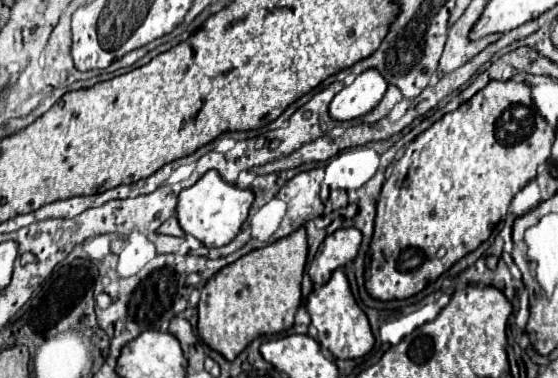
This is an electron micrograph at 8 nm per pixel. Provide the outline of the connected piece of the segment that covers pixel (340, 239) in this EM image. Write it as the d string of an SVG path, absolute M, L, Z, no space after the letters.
M355 227L337 229L329 237L325 237L309 267L309 275L315 287L325 285L335 269L351 263L357 257L359 245L361 245L361 231Z

